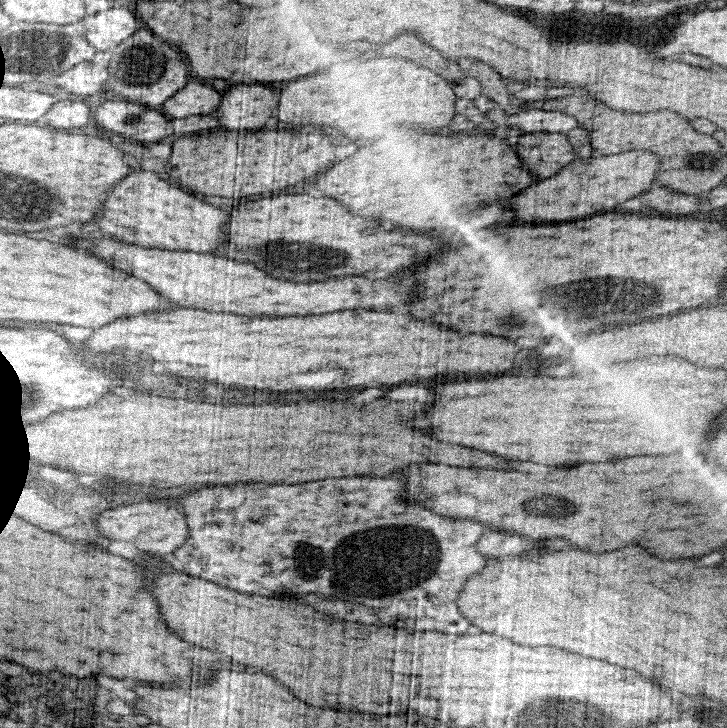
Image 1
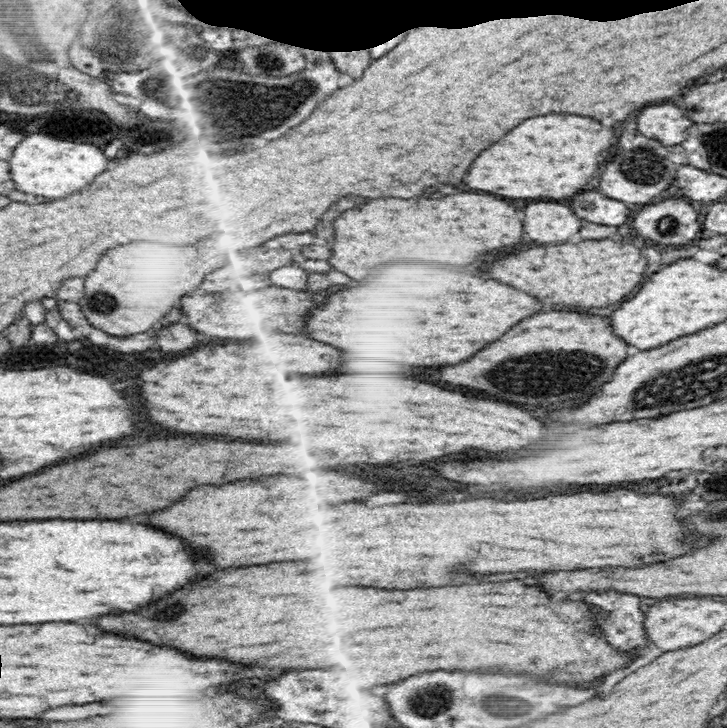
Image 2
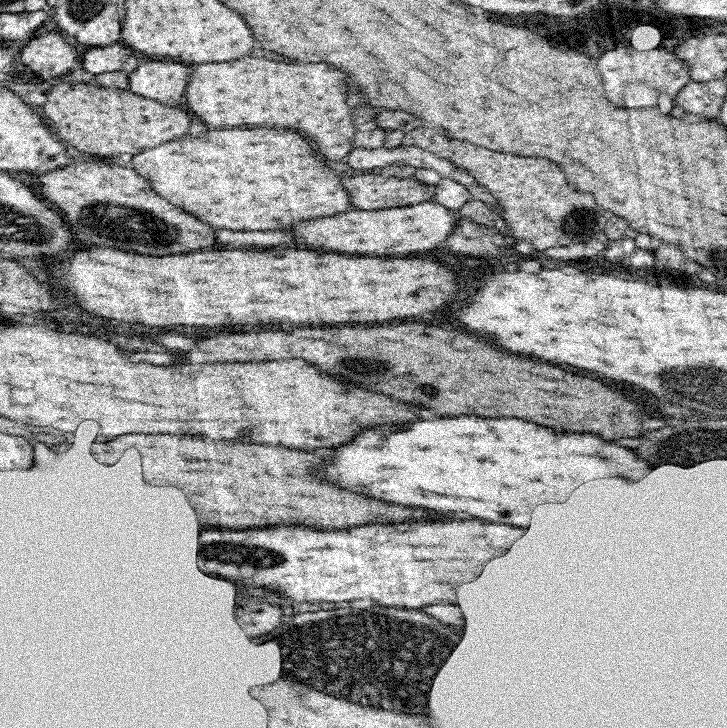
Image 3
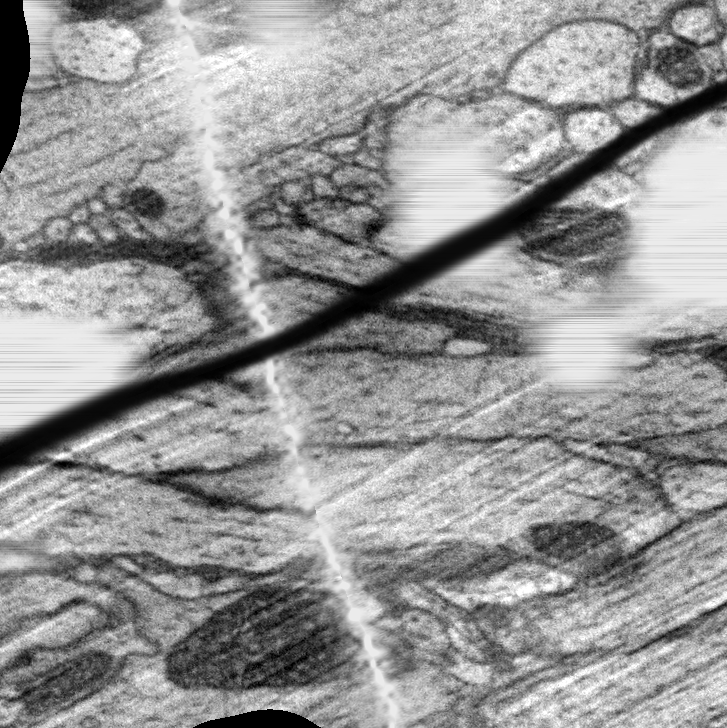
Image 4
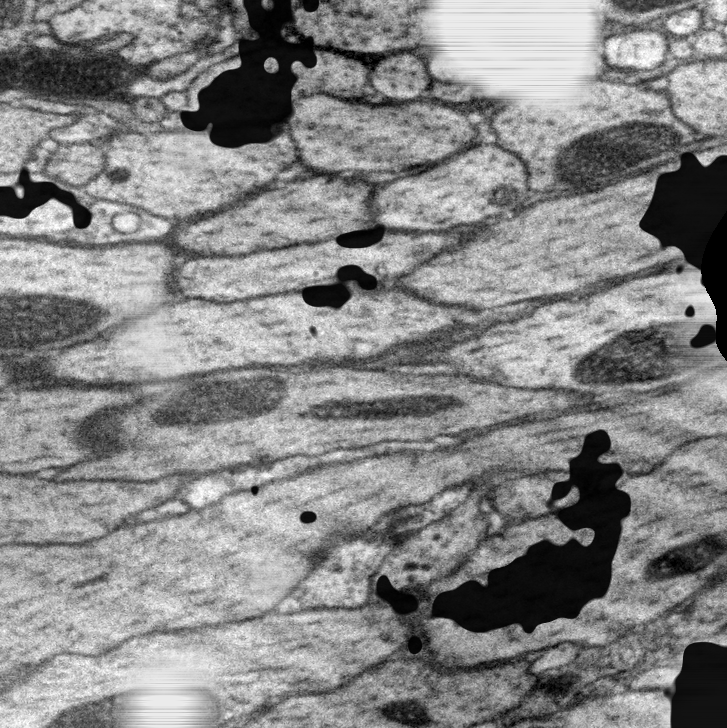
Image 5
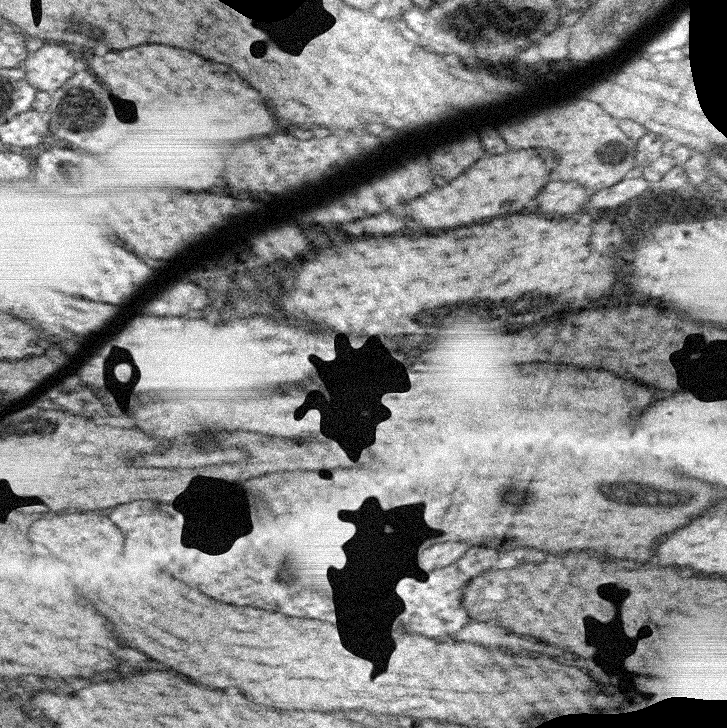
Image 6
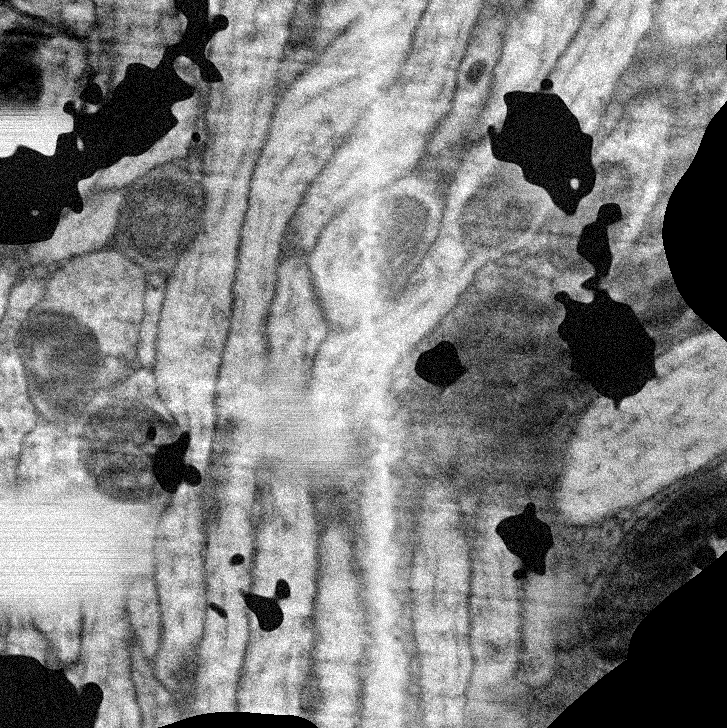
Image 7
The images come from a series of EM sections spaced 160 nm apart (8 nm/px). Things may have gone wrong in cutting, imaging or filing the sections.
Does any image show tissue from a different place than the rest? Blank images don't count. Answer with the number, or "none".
7

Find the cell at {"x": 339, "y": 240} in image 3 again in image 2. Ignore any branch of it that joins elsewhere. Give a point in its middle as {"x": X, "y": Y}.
{"x": 229, "y": 315}

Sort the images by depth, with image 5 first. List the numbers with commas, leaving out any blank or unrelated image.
5, 1, 6, 2, 4, 3

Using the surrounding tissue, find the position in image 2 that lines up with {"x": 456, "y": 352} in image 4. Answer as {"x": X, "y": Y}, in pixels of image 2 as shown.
{"x": 455, "y": 500}

